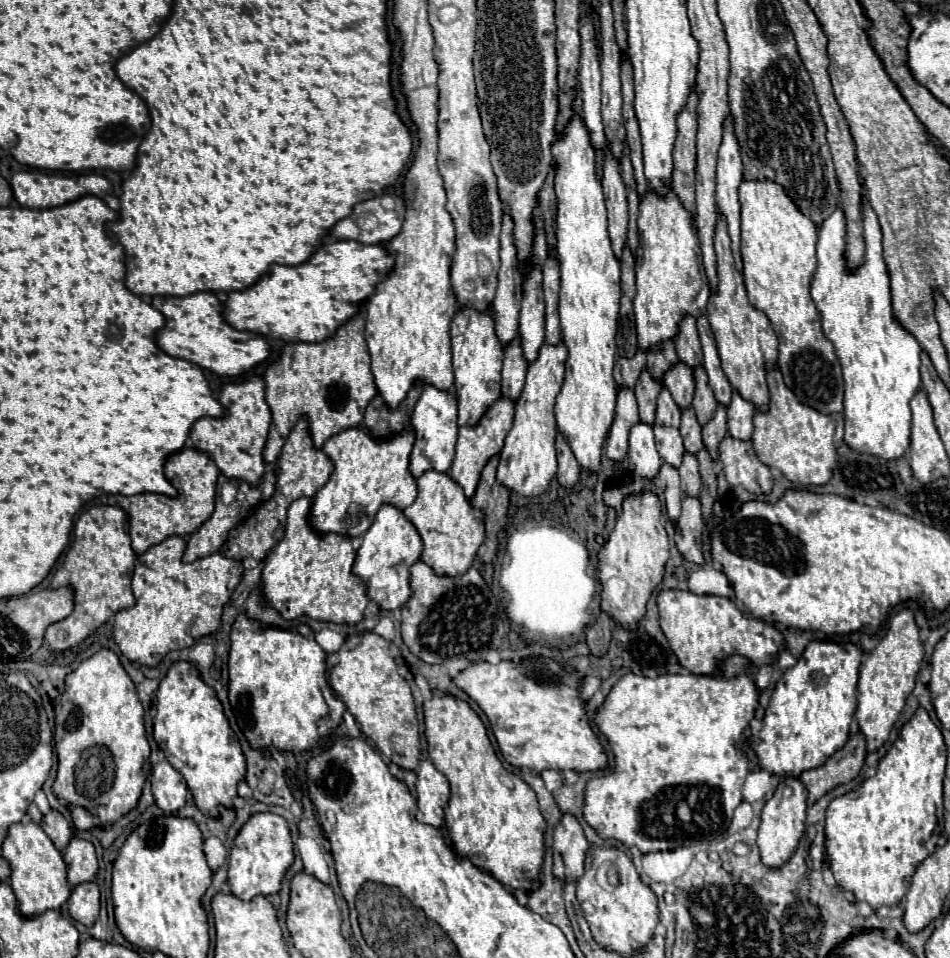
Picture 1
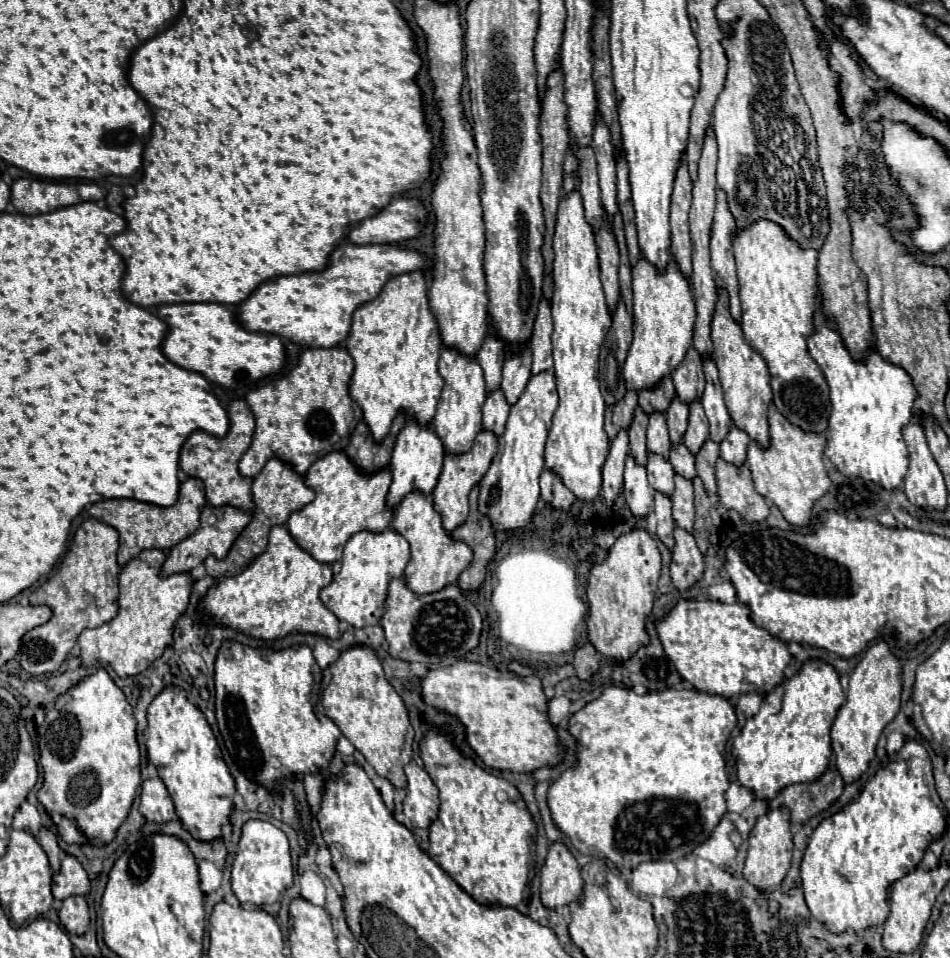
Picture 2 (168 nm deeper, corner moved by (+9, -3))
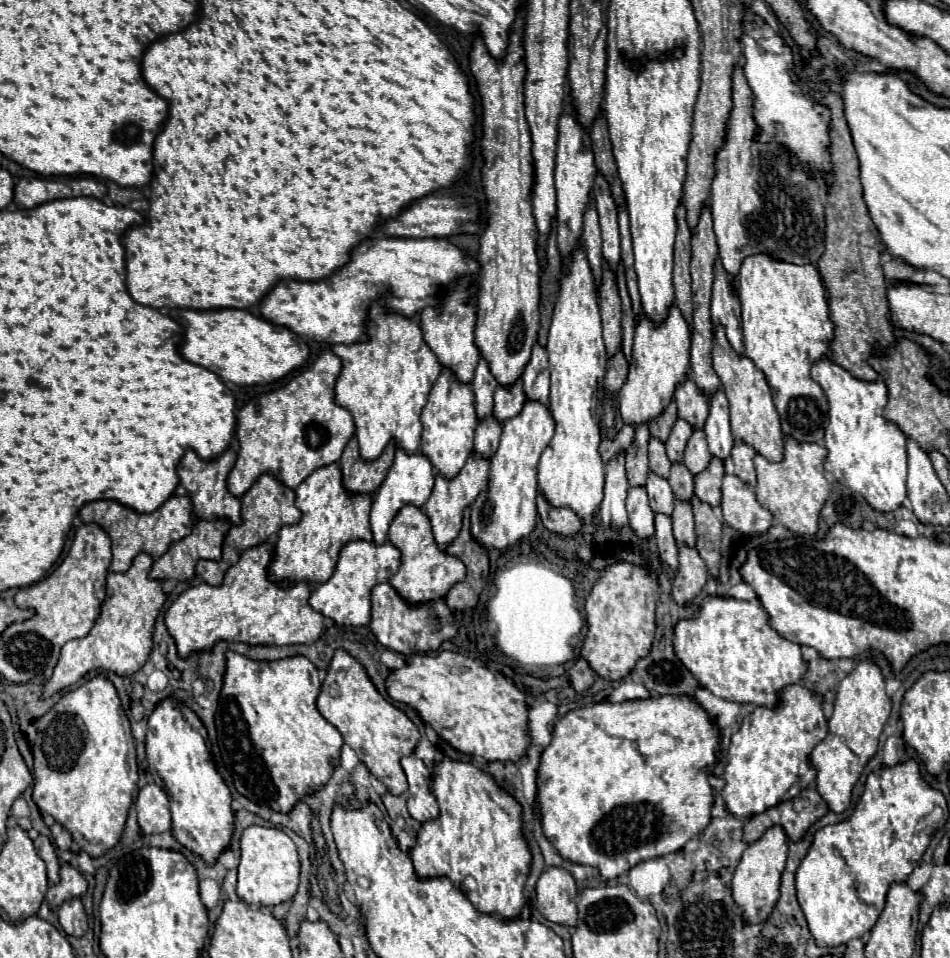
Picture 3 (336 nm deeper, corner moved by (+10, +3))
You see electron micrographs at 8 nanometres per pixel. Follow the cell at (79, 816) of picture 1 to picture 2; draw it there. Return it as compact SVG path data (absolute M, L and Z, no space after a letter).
M61 818L61 822L57 824L57 830L59 830L61 840L67 844L87 844L85 834L67 818Z

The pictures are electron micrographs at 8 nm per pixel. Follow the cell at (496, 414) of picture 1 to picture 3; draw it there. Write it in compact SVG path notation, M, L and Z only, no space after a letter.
M472 452L464 464L464 468L454 476L454 478L442 478L440 474L436 474L436 486L428 498L428 502L424 504L424 512L428 514L430 522L432 522L432 532L434 538L438 542L438 546L444 550L460 532L462 528L462 518L464 518L464 508L470 506L476 496L486 488L488 484L488 468L490 468L490 460L484 458L480 452Z

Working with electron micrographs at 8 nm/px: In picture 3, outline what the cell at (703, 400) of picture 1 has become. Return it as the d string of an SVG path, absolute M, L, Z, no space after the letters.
M694 428L692 436L688 438L688 444L686 444L684 462L692 474L698 474L700 470L704 470L704 466L708 466L708 458L710 458L710 450L706 444L706 434L704 434L704 430Z

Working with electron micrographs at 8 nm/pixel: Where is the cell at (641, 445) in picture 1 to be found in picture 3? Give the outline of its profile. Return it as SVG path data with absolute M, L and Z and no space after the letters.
M630 486L626 510L630 518L630 526L640 538L650 538L654 534L654 512L648 502L646 486Z

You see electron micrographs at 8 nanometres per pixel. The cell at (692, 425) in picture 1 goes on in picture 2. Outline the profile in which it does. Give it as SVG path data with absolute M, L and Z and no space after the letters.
M677 444L671 448L669 462L673 464L675 474L685 476L687 480L693 480L697 476L695 472L695 456L685 448L685 444Z

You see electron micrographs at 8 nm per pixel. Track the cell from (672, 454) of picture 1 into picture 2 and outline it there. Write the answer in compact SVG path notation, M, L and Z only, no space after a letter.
M649 454L647 460L647 478L649 478L649 486L655 492L665 492L667 496L673 494L673 466L669 464L669 460L665 460L663 456L657 454Z

